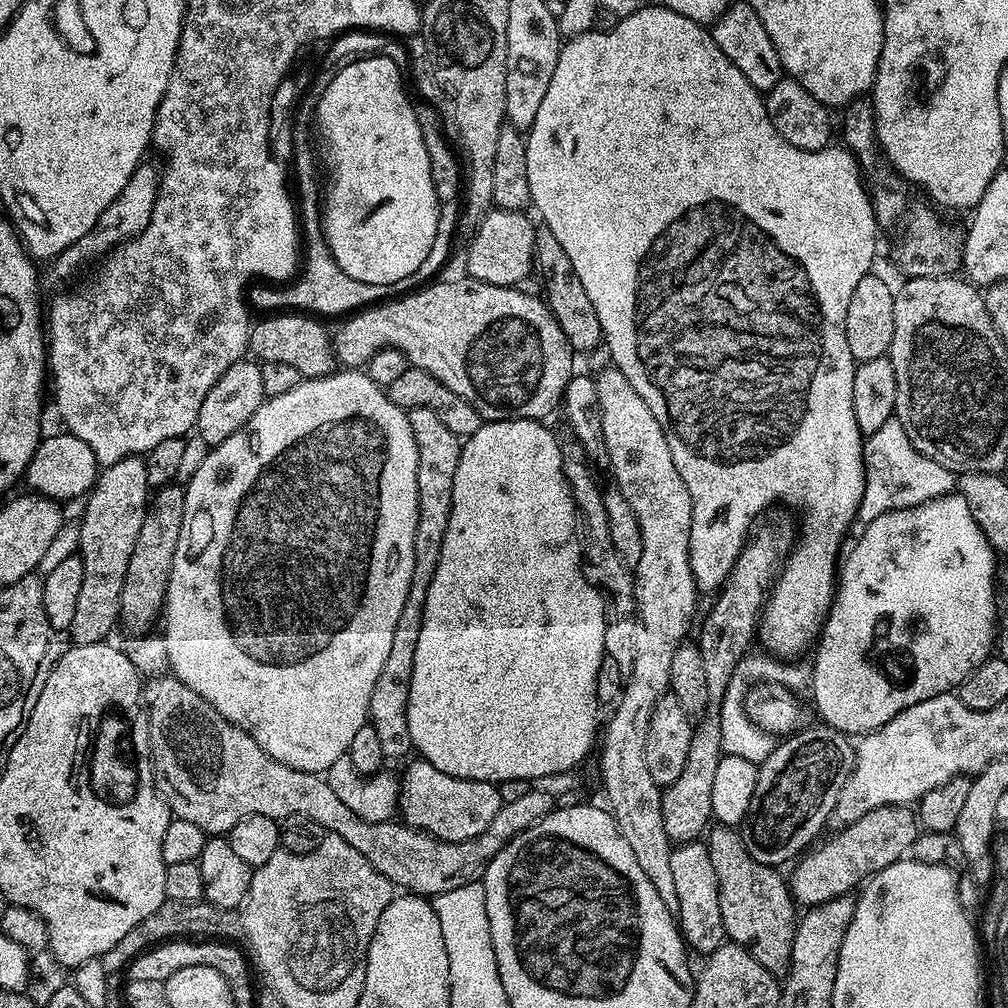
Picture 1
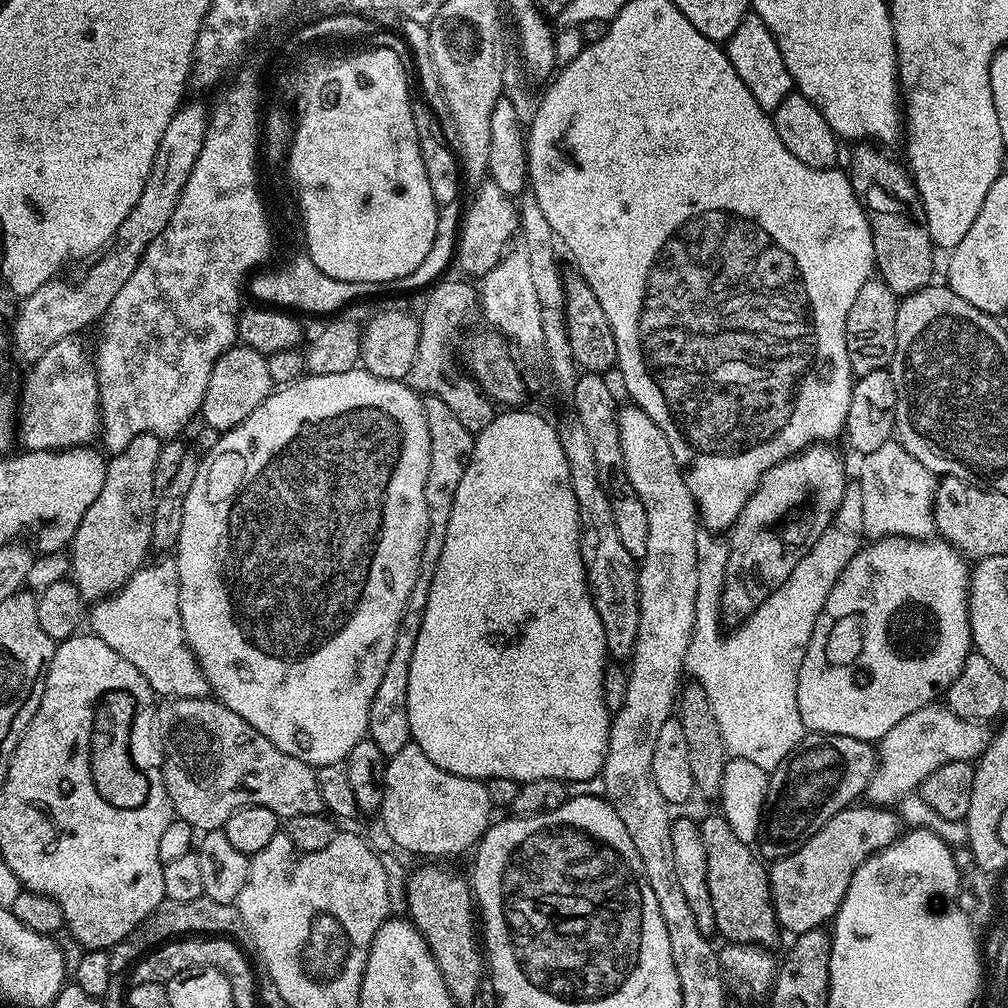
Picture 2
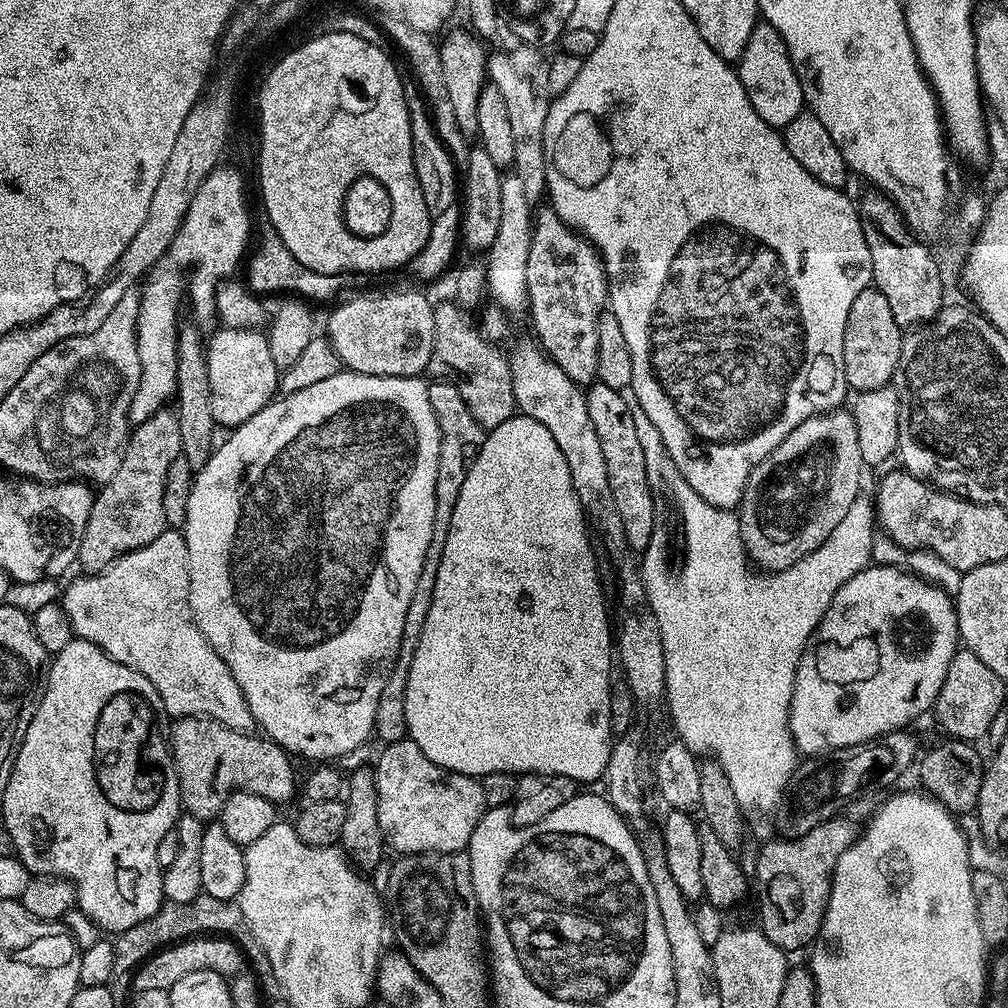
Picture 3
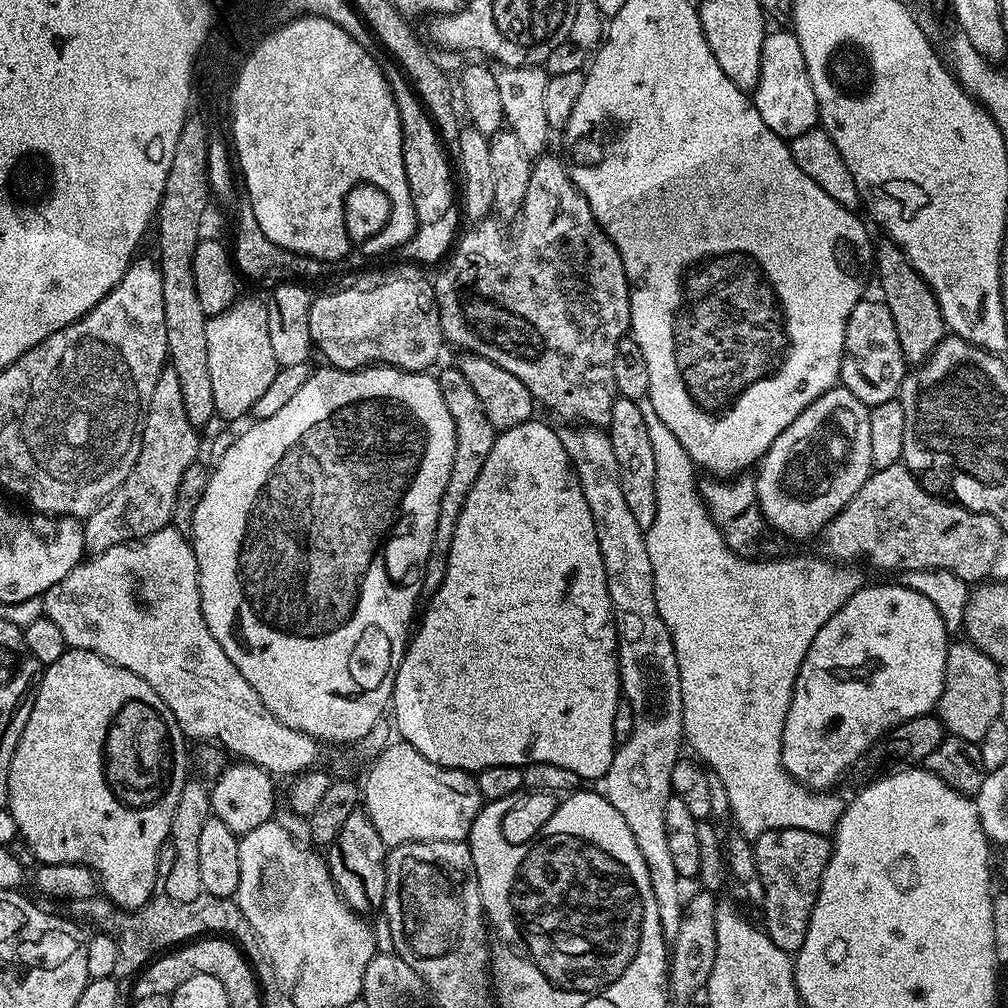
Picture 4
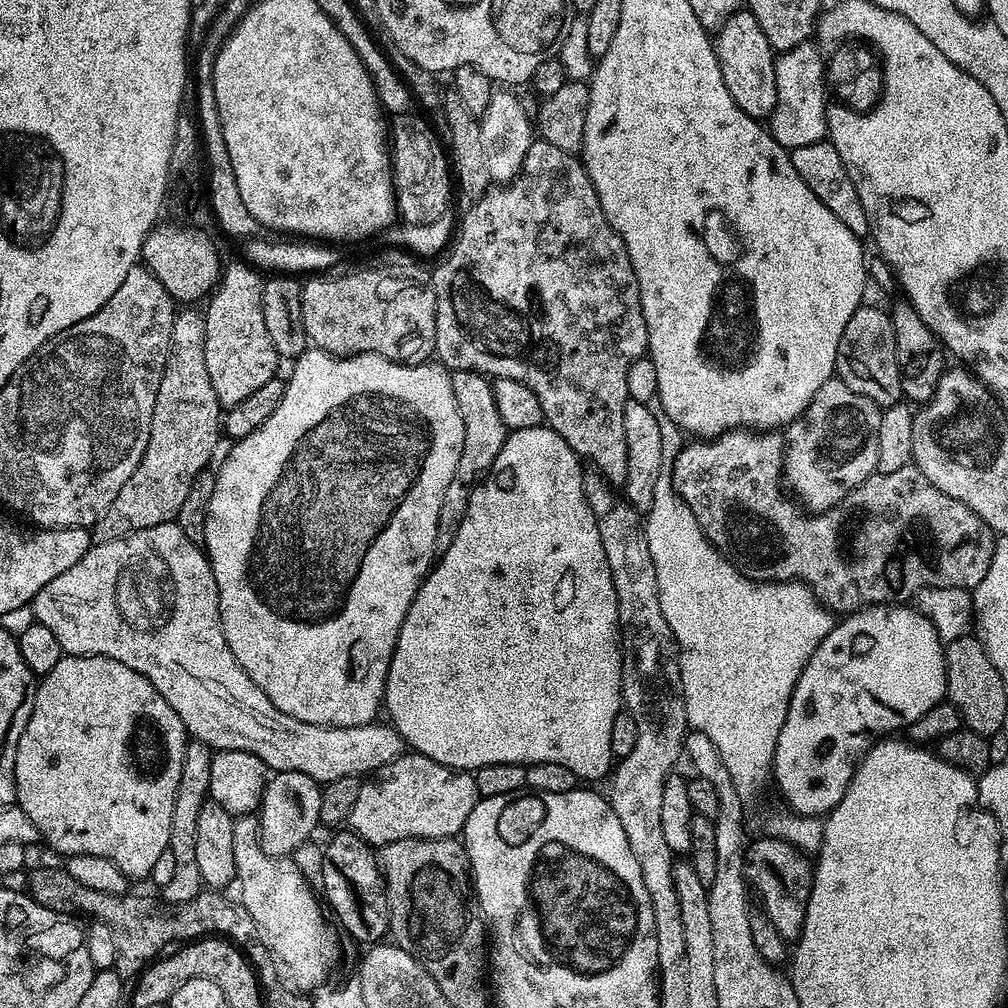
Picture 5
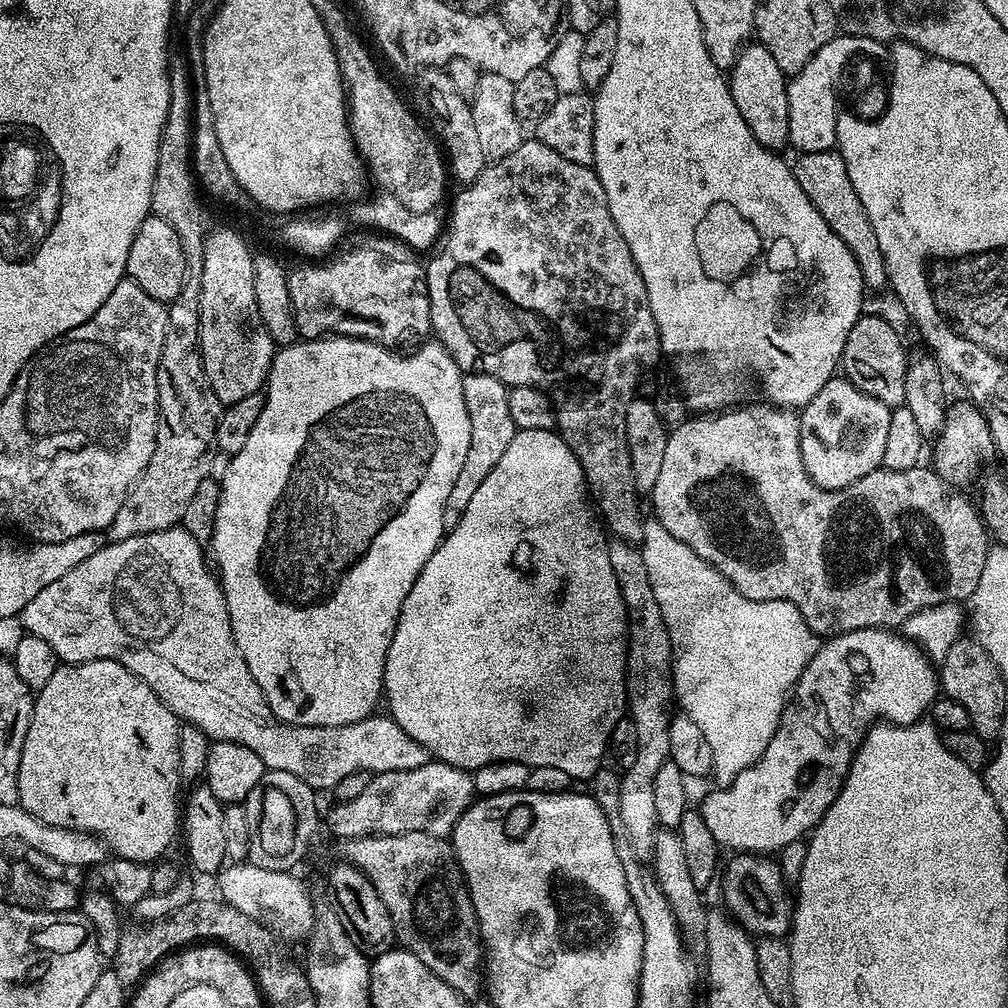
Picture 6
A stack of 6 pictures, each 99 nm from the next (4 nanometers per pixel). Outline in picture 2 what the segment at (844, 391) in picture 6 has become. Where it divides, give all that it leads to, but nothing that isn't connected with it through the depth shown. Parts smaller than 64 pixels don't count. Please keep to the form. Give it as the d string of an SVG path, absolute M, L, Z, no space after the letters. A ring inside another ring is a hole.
M817 442L809 444L795 456L780 460L760 479L746 506L742 506L742 514L738 514L726 536L728 557L724 588L720 591L720 614L727 623L729 620L729 625L735 626L747 620L759 604L766 602L766 598L770 598L770 594L778 590L778 586L782 586L790 574L794 574L794 566L798 566L798 562L810 554L814 542L822 538L822 530L830 526L850 483L849 477L844 477L844 464L832 447L831 443Z

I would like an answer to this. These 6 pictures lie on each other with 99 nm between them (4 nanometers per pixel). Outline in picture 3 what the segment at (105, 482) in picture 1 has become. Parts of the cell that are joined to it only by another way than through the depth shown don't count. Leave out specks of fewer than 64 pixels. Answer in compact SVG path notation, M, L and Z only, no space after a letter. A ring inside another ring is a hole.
M171 407L161 408L131 429L118 471L95 493L92 501L78 557L79 567L84 567L85 573L102 571L119 556L154 542L169 527L162 511L162 494L166 490L166 474L179 456L178 418Z

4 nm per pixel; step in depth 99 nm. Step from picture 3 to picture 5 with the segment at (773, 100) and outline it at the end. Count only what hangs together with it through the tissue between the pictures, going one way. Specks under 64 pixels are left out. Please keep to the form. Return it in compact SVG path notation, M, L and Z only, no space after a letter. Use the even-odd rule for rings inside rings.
M809 42L799 44L789 52L781 52L776 56L776 69L774 78L778 86L778 102L776 109L772 111L770 117L770 131L775 140L783 148L793 149L798 146L810 146L811 144L821 143L828 135L828 106L830 103L829 93L826 91L826 60L822 55L821 49L815 48L815 43Z

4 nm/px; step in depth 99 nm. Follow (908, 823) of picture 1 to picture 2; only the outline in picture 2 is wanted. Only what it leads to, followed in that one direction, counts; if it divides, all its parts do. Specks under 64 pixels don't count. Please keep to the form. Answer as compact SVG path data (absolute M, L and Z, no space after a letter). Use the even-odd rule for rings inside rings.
M849 806L826 822L794 854L775 861L768 868L770 894L776 920L785 933L800 936L815 928L824 928L835 920L842 898L850 886L850 878L862 862L875 852L881 852L887 844L899 840L902 823L896 810L888 806Z

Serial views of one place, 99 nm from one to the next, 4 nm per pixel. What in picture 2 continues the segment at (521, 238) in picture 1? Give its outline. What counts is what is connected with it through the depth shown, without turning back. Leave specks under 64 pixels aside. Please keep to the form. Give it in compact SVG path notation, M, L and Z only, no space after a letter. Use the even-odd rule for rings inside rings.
M491 178L485 179L484 183L473 192L476 193L472 196L472 205L469 208L467 206L462 216L462 223L459 225L458 247L455 249L454 256L458 262L460 259L460 268L465 272L465 274L463 273L465 277L483 278L490 270L494 270L494 266L498 266L504 253L509 251L510 245L513 243L513 241L511 242L512 236L514 240L520 226L520 214L513 197L502 194L502 190L498 190L498 186Z

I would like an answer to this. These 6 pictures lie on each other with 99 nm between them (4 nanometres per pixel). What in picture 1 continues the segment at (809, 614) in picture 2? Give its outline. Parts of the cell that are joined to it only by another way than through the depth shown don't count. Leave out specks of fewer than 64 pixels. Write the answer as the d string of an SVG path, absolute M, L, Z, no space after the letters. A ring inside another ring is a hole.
M749 654L741 659L736 667L736 673L732 675L732 683L728 686L728 692L724 699L719 701L718 715L720 717L720 729L722 730L722 746L724 752L730 756L746 758L749 765L758 766L766 757L775 750L778 740L775 735L764 732L747 716L745 708L746 686L753 682L767 682L770 684L782 684L785 688L796 690L800 683L805 683L806 672L800 668L795 668L795 663L785 662L780 658L773 658L771 655L755 656Z

